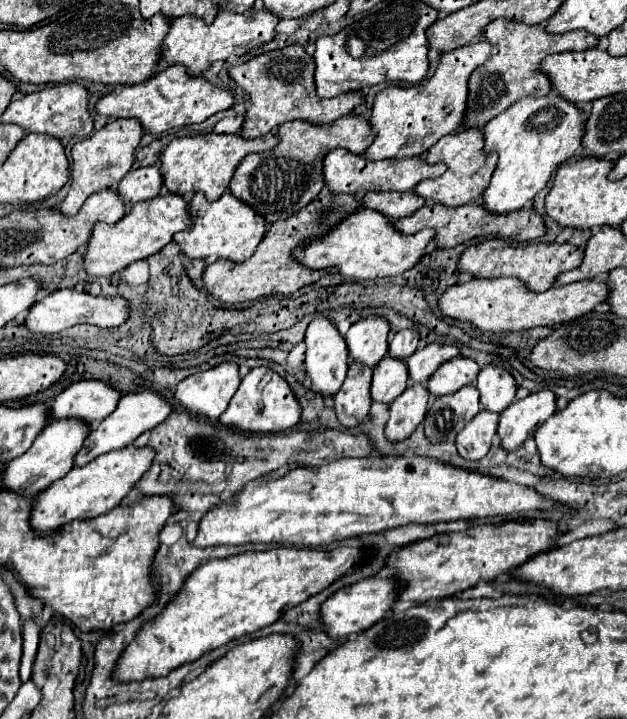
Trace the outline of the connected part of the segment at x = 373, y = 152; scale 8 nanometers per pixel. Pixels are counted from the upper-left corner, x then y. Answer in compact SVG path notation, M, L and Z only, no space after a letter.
M470 42L468 46L446 52L440 58L440 64L432 78L416 86L390 86L376 94L372 106L370 124L374 130L380 130L372 146L364 152L368 160L384 158L404 158L404 156L422 156L428 152L442 136L448 136L464 128L464 112L468 100L468 78L470 74L484 64L496 46L490 42Z

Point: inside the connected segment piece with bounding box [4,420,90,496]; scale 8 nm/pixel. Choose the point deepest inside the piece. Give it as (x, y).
(51, 456)

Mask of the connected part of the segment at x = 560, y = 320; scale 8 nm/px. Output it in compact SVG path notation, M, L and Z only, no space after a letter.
M474 278L466 284L456 284L456 286L448 288L440 298L440 310L442 310L442 314L446 314L450 318L472 322L480 330L514 332L514 330L528 330L534 326L560 326L568 320L574 320L578 316L592 312L596 304L600 304L608 298L608 294L610 294L608 280L582 280L582 282L568 284L568 286L554 286L554 288L540 294L540 292L528 290L524 286L524 282L520 282L516 278L492 278L492 280L490 278Z

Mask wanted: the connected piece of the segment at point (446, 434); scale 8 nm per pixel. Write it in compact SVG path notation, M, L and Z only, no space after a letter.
M470 384L448 396L434 398L424 418L430 442L454 442L458 432L480 412L480 394Z

